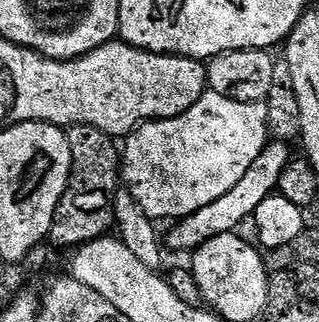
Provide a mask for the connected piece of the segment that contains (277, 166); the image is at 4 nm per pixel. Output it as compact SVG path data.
M272 140L267 143L263 153L255 159L251 168L244 173L242 180L235 185L234 189L225 193L219 200L205 205L202 209L196 210L195 213L189 214L186 218L178 220L174 227L165 235L166 248L175 251L186 251L191 253L203 244L217 235L232 234L246 218L252 218L265 198L274 194L277 188L279 177L282 176L283 169L288 163L292 162L293 153L291 153L290 144L284 140Z

